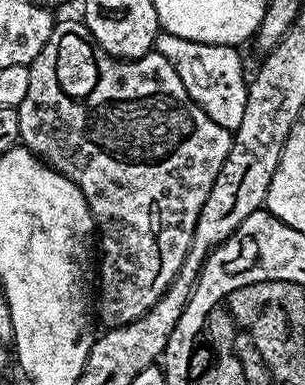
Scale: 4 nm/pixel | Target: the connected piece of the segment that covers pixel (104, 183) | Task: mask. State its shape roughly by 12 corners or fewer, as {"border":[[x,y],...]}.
{"border":[[54,22],[20,142],[81,190],[95,315],[179,273],[233,132],[157,51]]}

